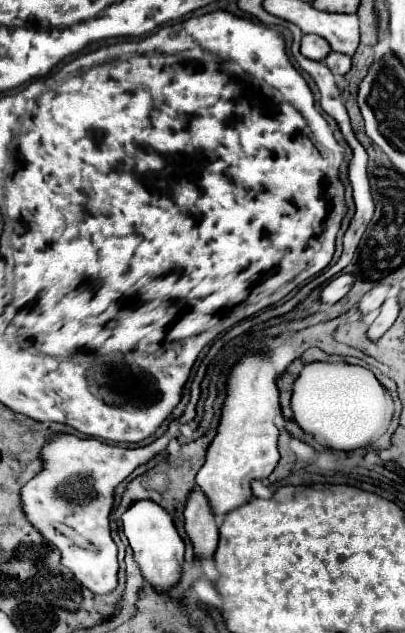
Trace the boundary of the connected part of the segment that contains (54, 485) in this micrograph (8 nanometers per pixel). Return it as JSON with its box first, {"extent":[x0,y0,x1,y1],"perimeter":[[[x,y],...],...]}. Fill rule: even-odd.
{"extent":[19,23,373,595],"perimeter":[[[285,23],[289,29],[291,29],[291,35],[293,35],[293,43],[291,43],[291,53],[293,57],[297,59],[297,63],[301,65],[301,69],[305,69],[313,81],[317,83],[319,87],[319,93],[321,93],[321,107],[327,115],[331,115],[341,133],[343,133],[343,139],[347,141],[347,145],[351,147],[353,151],[353,157],[349,161],[349,183],[353,187],[353,203],[355,203],[355,215],[351,217],[349,221],[349,229],[345,231],[345,237],[343,237],[343,253],[339,257],[339,261],[331,267],[327,267],[325,271],[321,271],[319,275],[315,275],[309,283],[305,283],[291,299],[287,299],[285,303],[281,305],[275,305],[275,307],[269,307],[269,309],[263,309],[261,313],[241,321],[239,325],[230,328],[223,336],[217,338],[211,345],[207,355],[203,359],[199,368],[197,369],[196,376],[191,384],[190,389],[190,399],[185,407],[185,413],[171,421],[169,423],[169,429],[159,437],[155,439],[153,443],[149,445],[143,445],[143,447],[119,447],[119,445],[107,445],[107,443],[101,443],[97,439],[79,439],[75,435],[67,435],[67,433],[57,433],[57,437],[53,437],[53,441],[49,441],[49,445],[45,445],[45,449],[41,449],[41,473],[37,473],[37,477],[33,477],[29,483],[23,485],[19,497],[21,497],[21,507],[23,507],[23,513],[25,513],[25,519],[37,527],[37,531],[41,531],[41,535],[53,543],[59,553],[61,553],[61,563],[75,575],[75,579],[87,587],[89,591],[97,593],[97,595],[103,595],[103,593],[109,593],[117,587],[117,569],[119,569],[119,563],[117,563],[117,545],[115,541],[111,539],[111,529],[109,529],[109,513],[111,513],[111,507],[113,507],[113,491],[115,487],[129,475],[133,473],[133,469],[137,469],[141,463],[147,463],[149,459],[153,459],[157,453],[161,453],[167,443],[177,437],[179,433],[179,425],[183,423],[189,423],[193,417],[195,417],[195,405],[197,405],[201,394],[201,382],[205,377],[208,366],[212,360],[216,357],[218,352],[227,344],[233,337],[245,333],[249,327],[253,327],[255,323],[259,321],[267,321],[271,317],[277,317],[277,315],[283,315],[287,311],[291,311],[301,299],[305,299],[313,289],[325,285],[335,273],[339,273],[343,267],[349,265],[349,261],[353,259],[353,253],[363,237],[363,231],[367,229],[371,217],[373,217],[373,197],[371,197],[371,189],[369,189],[369,177],[367,177],[367,151],[363,149],[363,145],[355,139],[353,131],[351,131],[351,123],[349,123],[349,115],[347,115],[347,109],[341,101],[341,93],[335,85],[335,79],[333,79],[333,73],[329,71],[329,67],[323,63],[323,61],[311,61],[307,57],[303,57],[299,53],[299,41],[303,37],[301,29],[297,29],[297,25],[293,23]]]}

